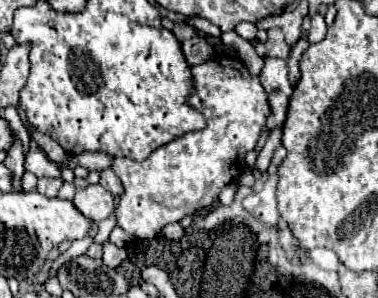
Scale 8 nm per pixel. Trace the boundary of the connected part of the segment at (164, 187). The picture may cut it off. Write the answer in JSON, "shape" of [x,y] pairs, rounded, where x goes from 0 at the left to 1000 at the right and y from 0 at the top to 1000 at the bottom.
{"shape":[[[582,188],[550,201],[545,215],[508,221],[508,248],[519,275],[519,315],[503,322],[497,342],[550,396],[550,423],[534,443],[503,443],[476,463],[460,463],[455,477],[407,503],[376,544],[344,530],[302,530],[296,544],[296,570],[317,591],[328,617],[328,658],[317,664],[317,685],[307,698],[312,758],[333,772],[349,799],[376,812],[397,812],[439,752],[476,745],[487,725],[503,725],[519,705],[556,691],[577,664],[587,624],[608,617],[640,584],[646,523],[677,497],[677,477],[693,436],[704,430],[704,403],[714,389],[709,322],[688,282],[688,262],[667,255],[630,195]]]}

